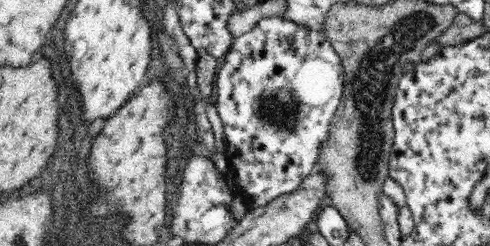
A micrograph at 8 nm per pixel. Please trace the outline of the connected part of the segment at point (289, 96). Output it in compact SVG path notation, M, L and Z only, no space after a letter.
M261 17L259 21L252 27L251 31L243 35L236 36L231 48L219 60L219 65L215 73L213 88L216 89L216 111L223 123L225 135L225 154L228 161L229 174L234 174L236 186L233 188L234 195L240 195L246 204L247 211L265 208L274 199L292 193L298 189L298 185L319 168L321 153L324 144L329 140L331 131L331 120L336 112L336 107L340 103L340 95L342 95L342 64L339 55L334 51L332 44L318 30L312 30L306 26L300 26L291 20L282 17Z

